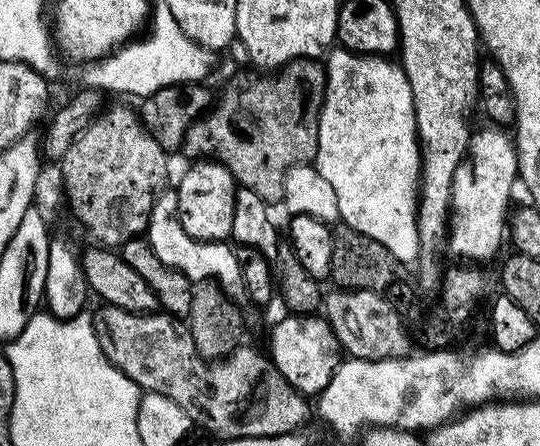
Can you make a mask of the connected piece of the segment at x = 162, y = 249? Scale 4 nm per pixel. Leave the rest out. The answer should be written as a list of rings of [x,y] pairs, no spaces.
[[[152,209],[152,215],[148,219],[146,239],[150,247],[154,247],[154,255],[162,259],[170,267],[174,267],[179,273],[188,276],[193,283],[215,283],[229,295],[241,292],[242,280],[240,263],[236,258],[236,250],[231,244],[223,241],[199,241],[190,235],[182,227],[182,223],[172,229],[172,221],[164,221],[160,217],[160,209]]]

